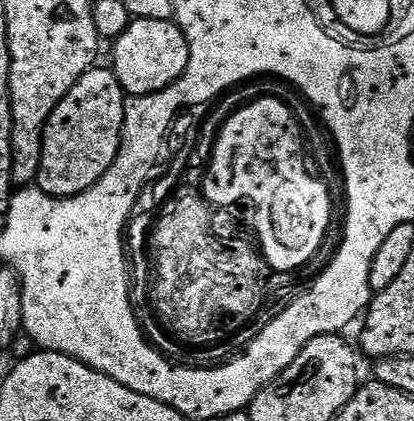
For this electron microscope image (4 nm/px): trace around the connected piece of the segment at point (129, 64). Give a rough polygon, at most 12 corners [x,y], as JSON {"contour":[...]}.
{"contour":[[132,20],[112,44],[126,96],[154,95],[187,69],[176,22]]}

